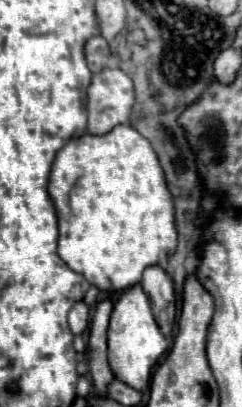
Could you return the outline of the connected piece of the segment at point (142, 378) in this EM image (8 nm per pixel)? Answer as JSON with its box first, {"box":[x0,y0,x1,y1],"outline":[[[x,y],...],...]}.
{"box":[108,284,168,390],"outline":[[[134,284],[132,288],[124,290],[114,304],[108,326],[108,362],[114,376],[118,380],[124,380],[126,384],[132,384],[132,388],[136,390],[144,390],[148,386],[152,366],[166,352],[166,348],[168,342],[152,316],[150,300],[140,288],[140,284]]]}

